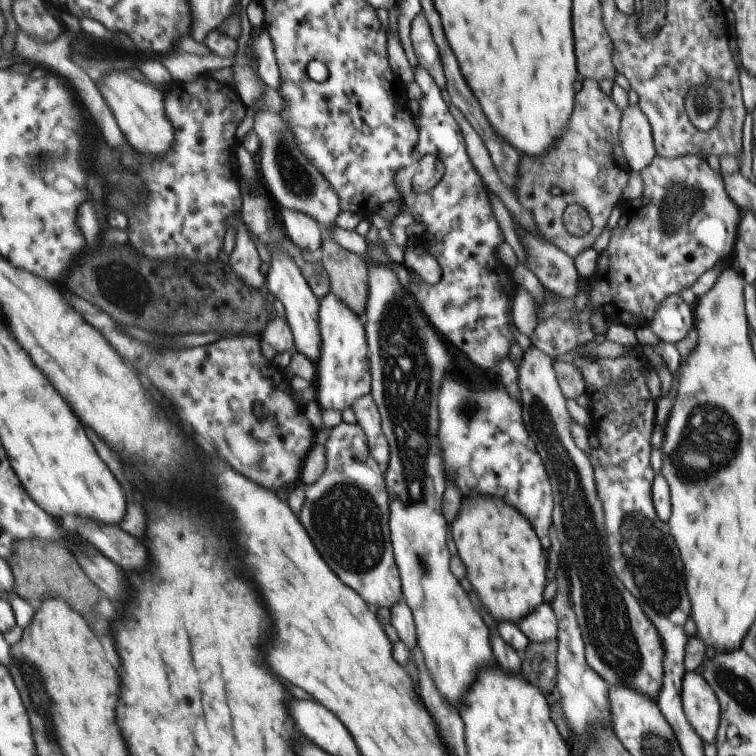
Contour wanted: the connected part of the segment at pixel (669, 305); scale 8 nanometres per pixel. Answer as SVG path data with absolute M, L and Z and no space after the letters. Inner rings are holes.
M670 295L660 302L655 310L649 328L659 340L675 344L694 328L693 306L687 304L680 295Z

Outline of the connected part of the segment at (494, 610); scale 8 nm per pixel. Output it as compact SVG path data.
M461 498L460 509L451 523L454 542L466 565L466 577L482 604L500 621L519 622L544 602L548 551L541 545L530 522L500 498Z

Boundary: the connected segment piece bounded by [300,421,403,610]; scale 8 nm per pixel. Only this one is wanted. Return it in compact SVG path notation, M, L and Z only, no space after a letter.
M342 421L325 443L327 467L315 482L304 486L306 504L300 520L314 546L334 568L338 578L355 590L375 610L403 599L399 570L389 531L390 499L384 469L371 455L362 427Z

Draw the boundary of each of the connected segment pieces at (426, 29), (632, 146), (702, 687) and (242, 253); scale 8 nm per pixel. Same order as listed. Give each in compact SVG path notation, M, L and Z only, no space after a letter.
M422 11L415 16L411 23L410 38L418 64L426 68L432 75L438 88L446 88L441 56L434 42L429 22Z
M628 105L621 113L620 146L632 171L639 173L657 155L651 124L639 105Z
M685 671L681 688L683 711L703 742L715 742L721 721L721 706L703 675Z
M234 220L234 226L238 230L238 238L236 238L236 248L232 252L232 262L238 264L230 266L245 285L259 290L260 286L264 286L267 282L265 265L258 256L254 240L248 236L248 230L238 220Z

